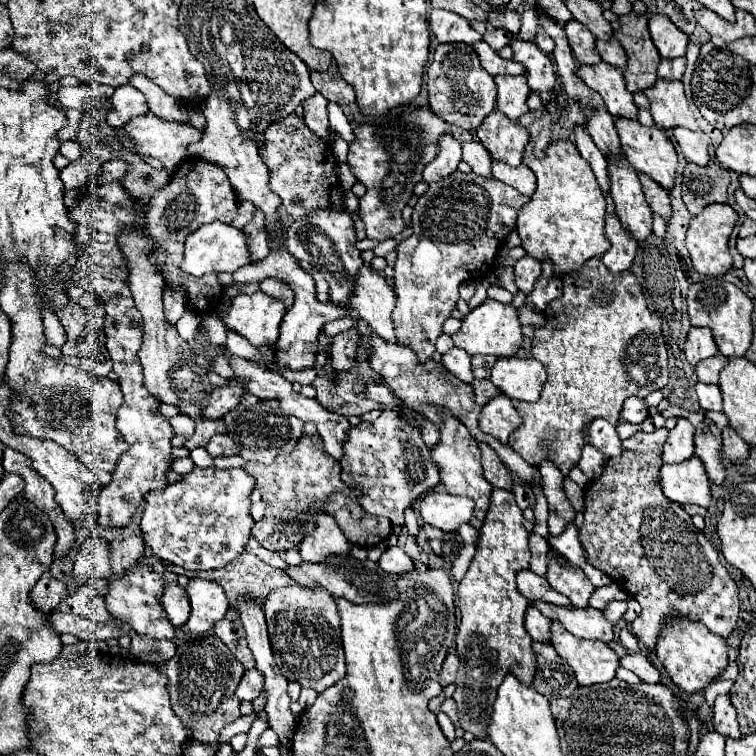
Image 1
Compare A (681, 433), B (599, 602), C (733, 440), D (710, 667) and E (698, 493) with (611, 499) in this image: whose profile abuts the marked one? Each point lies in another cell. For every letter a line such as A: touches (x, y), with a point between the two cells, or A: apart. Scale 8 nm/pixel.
A: touches (662, 447)
B: touches (621, 588)
C: apart
D: touches (687, 618)
E: touches (663, 491)

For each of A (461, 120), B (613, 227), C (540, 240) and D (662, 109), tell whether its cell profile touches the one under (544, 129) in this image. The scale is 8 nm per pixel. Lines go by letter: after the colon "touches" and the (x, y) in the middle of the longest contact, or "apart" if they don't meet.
A: apart
B: apart
C: touches (533, 150)
D: apart

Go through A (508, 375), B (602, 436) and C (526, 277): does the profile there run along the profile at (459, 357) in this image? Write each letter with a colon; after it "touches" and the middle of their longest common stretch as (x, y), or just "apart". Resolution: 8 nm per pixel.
A: apart
B: apart
C: apart

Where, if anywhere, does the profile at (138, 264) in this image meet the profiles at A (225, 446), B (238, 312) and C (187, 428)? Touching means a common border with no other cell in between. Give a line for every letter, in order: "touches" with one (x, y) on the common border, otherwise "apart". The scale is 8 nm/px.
A: touches (213, 435)
B: apart
C: touches (193, 420)

